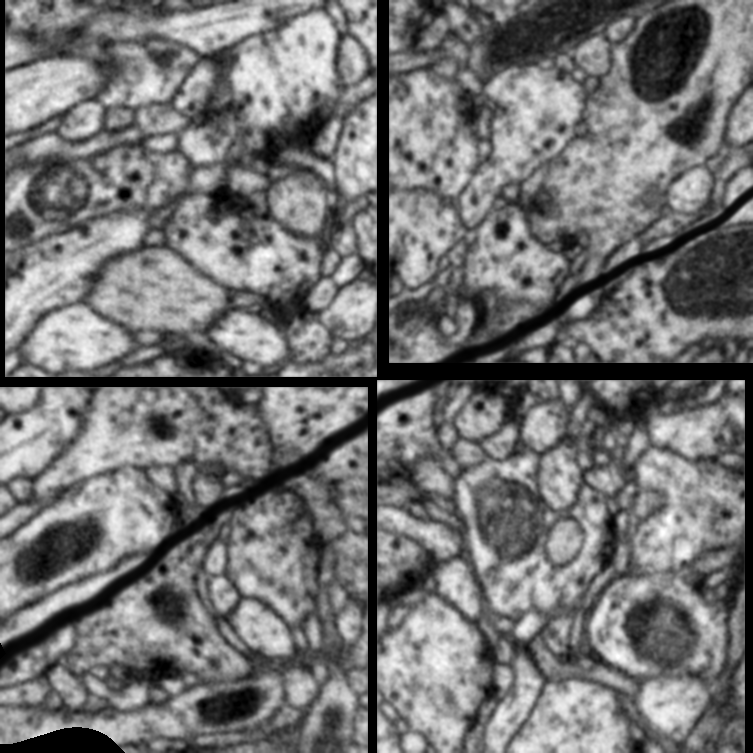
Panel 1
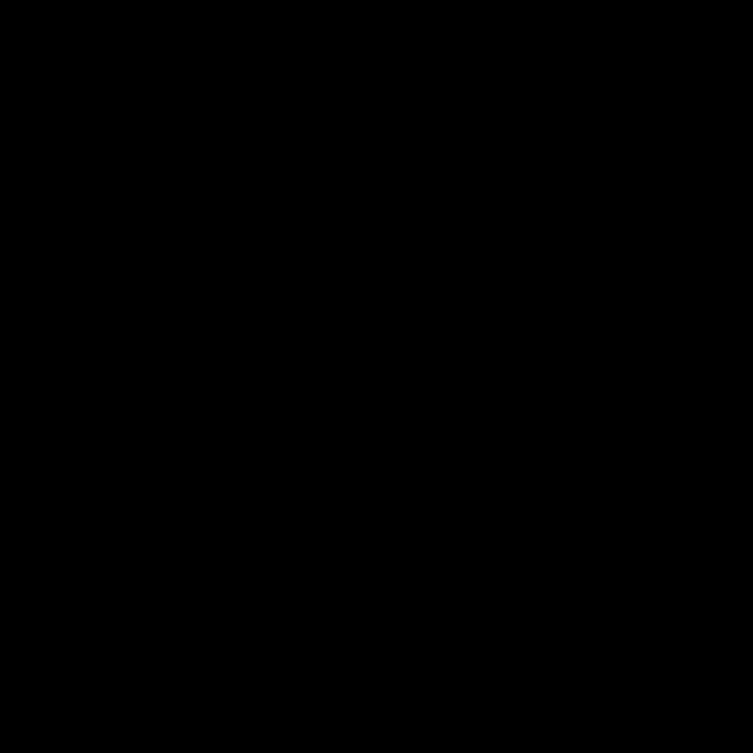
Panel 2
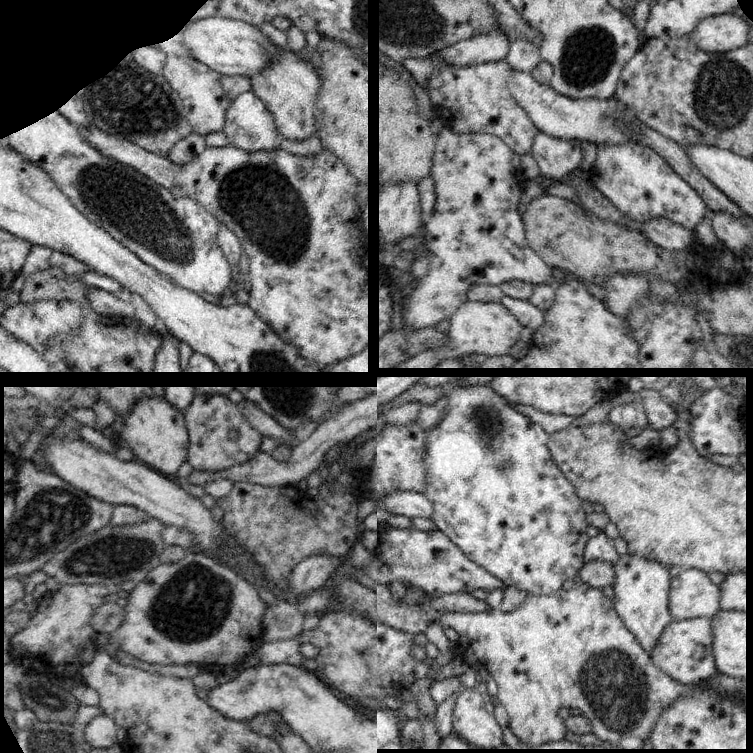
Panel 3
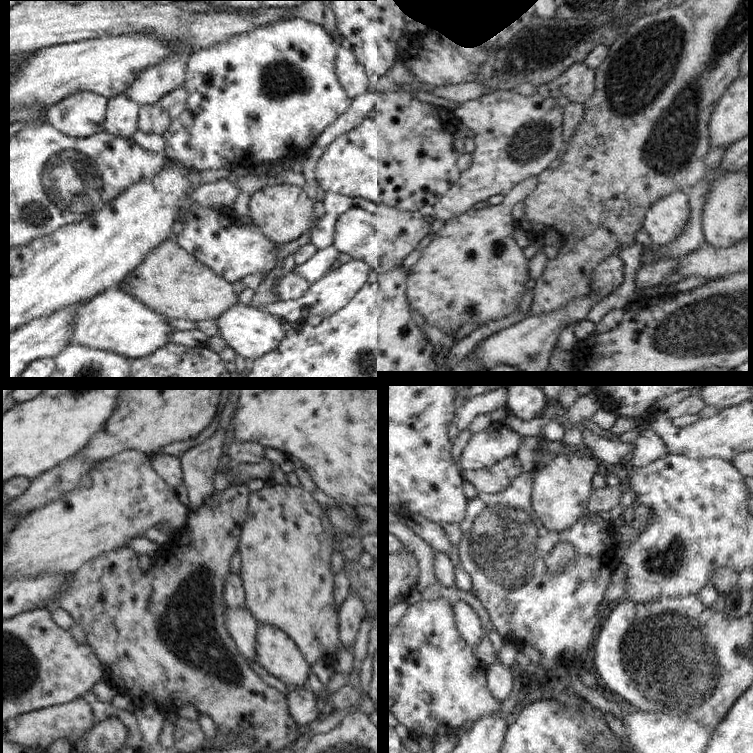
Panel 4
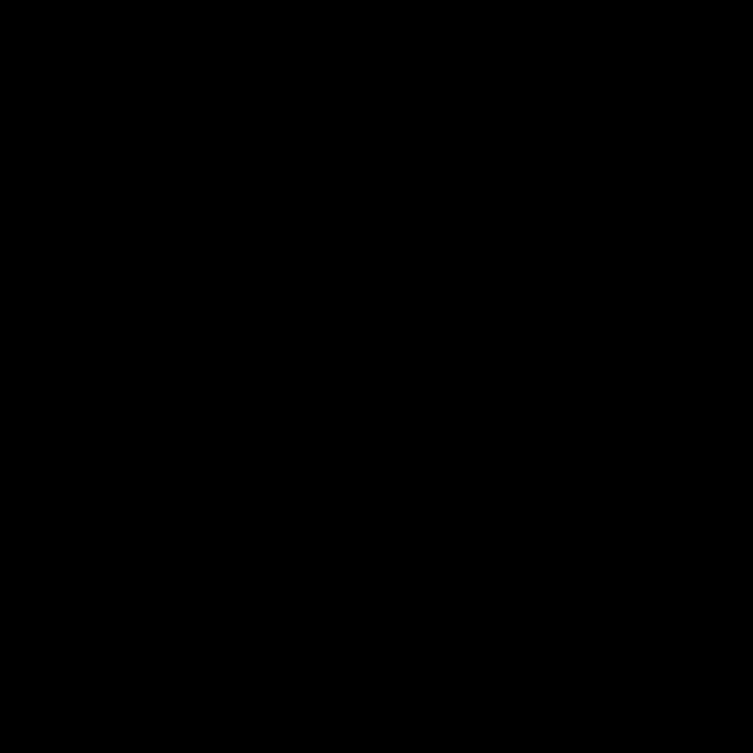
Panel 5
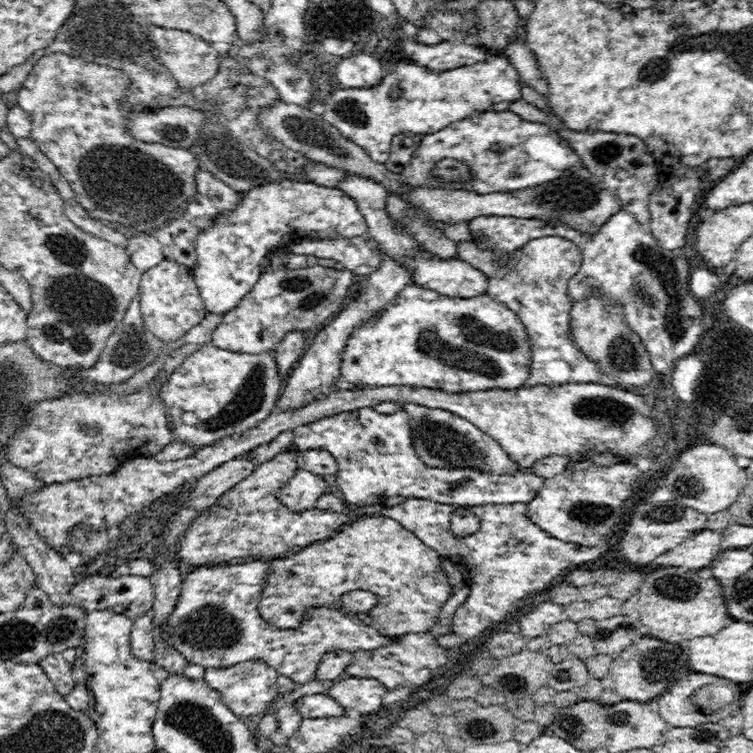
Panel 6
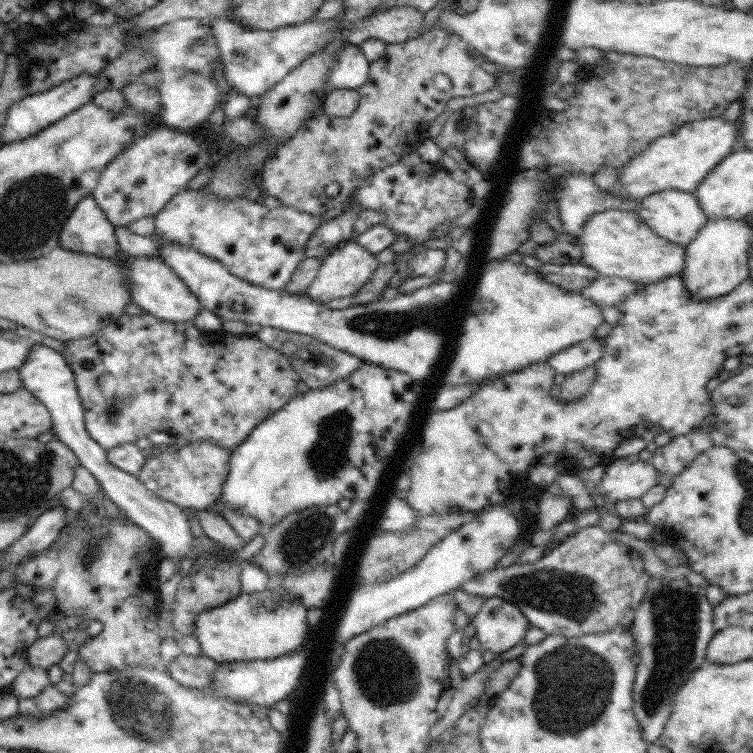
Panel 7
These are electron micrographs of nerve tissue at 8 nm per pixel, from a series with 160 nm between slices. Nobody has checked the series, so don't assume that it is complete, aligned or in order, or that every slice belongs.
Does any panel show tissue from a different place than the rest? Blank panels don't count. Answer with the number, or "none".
6

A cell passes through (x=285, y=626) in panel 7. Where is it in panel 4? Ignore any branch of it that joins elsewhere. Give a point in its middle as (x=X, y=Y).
(x=275, y=652)

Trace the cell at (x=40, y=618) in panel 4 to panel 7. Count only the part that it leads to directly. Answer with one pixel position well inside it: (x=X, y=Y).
(x=46, y=654)

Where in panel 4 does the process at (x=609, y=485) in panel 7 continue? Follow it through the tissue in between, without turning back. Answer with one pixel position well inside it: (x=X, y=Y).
(x=744, y=428)

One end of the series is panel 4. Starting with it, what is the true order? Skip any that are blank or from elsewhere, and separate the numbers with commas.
4, 1, 3, 7

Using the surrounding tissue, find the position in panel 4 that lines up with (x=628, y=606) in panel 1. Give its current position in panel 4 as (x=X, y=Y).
(x=634, y=629)

